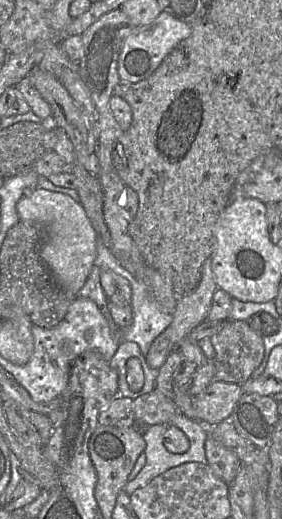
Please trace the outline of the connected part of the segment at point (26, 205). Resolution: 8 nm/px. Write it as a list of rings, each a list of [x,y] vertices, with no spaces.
[[[37,188],[16,205],[19,220],[42,228],[40,256],[54,281],[75,299],[94,266],[98,234],[83,206],[69,195]]]

